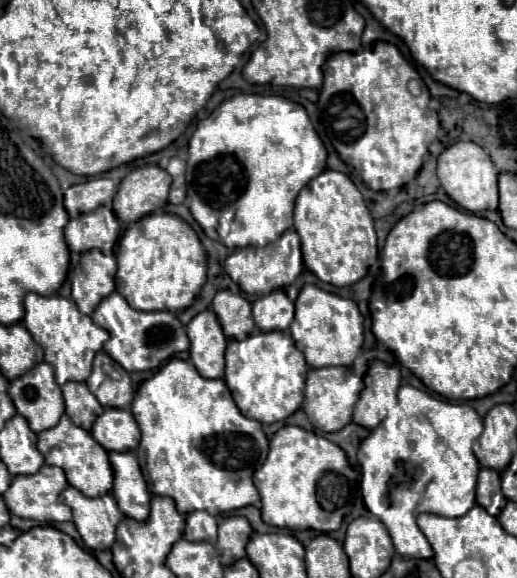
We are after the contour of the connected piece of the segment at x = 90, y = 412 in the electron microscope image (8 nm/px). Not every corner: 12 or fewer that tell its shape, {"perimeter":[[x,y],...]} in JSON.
{"perimeter":[[86,383],[62,385],[66,415],[90,431],[104,411]]}

